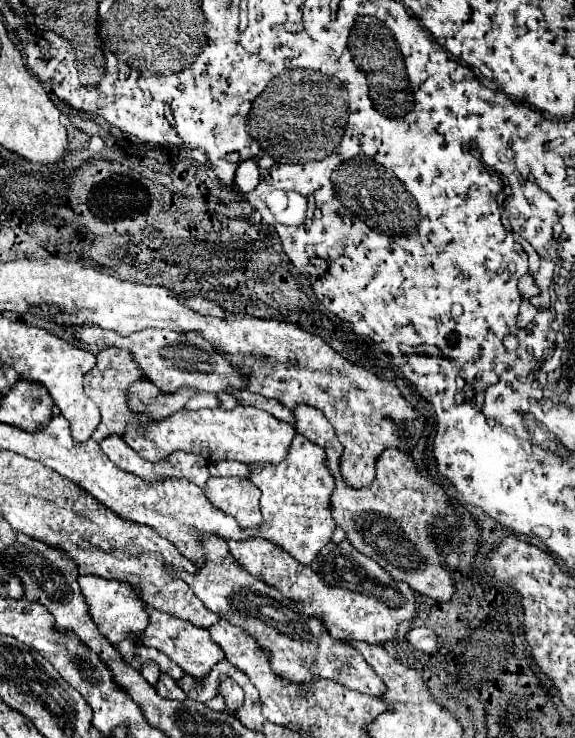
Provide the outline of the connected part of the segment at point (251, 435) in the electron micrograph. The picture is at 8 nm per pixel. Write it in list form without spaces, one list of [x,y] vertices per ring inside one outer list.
[[[240,407],[240,409],[196,409],[188,411],[180,409],[162,421],[150,421],[146,427],[140,425],[138,417],[128,421],[124,431],[124,441],[144,459],[162,461],[174,451],[188,451],[206,457],[206,461],[218,459],[234,459],[240,463],[280,463],[286,453],[292,437],[296,435],[294,427],[278,421],[266,411],[256,407]]]

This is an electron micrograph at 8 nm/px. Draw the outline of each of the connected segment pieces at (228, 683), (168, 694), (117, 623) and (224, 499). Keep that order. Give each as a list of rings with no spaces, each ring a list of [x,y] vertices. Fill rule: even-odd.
[[[224,677],[224,685],[220,687],[220,695],[226,699],[226,705],[228,705],[232,711],[236,711],[236,709],[242,705],[242,701],[244,701],[242,689],[240,689],[232,679],[226,679],[226,677]]]
[[[164,673],[160,675],[160,679],[156,683],[156,691],[158,691],[160,697],[166,697],[166,699],[180,699],[180,701],[184,701],[184,697],[186,697],[186,693],[176,685],[176,681],[170,675],[164,675]]]
[[[78,577],[78,583],[90,607],[92,621],[100,627],[104,637],[108,637],[112,643],[120,643],[130,635],[140,637],[140,633],[148,625],[148,613],[146,613],[146,603],[140,599],[140,595],[132,589],[130,583],[104,581],[102,577]]]
[[[210,477],[204,485],[204,495],[220,511],[238,519],[242,529],[260,525],[258,499],[260,491],[242,477]]]

